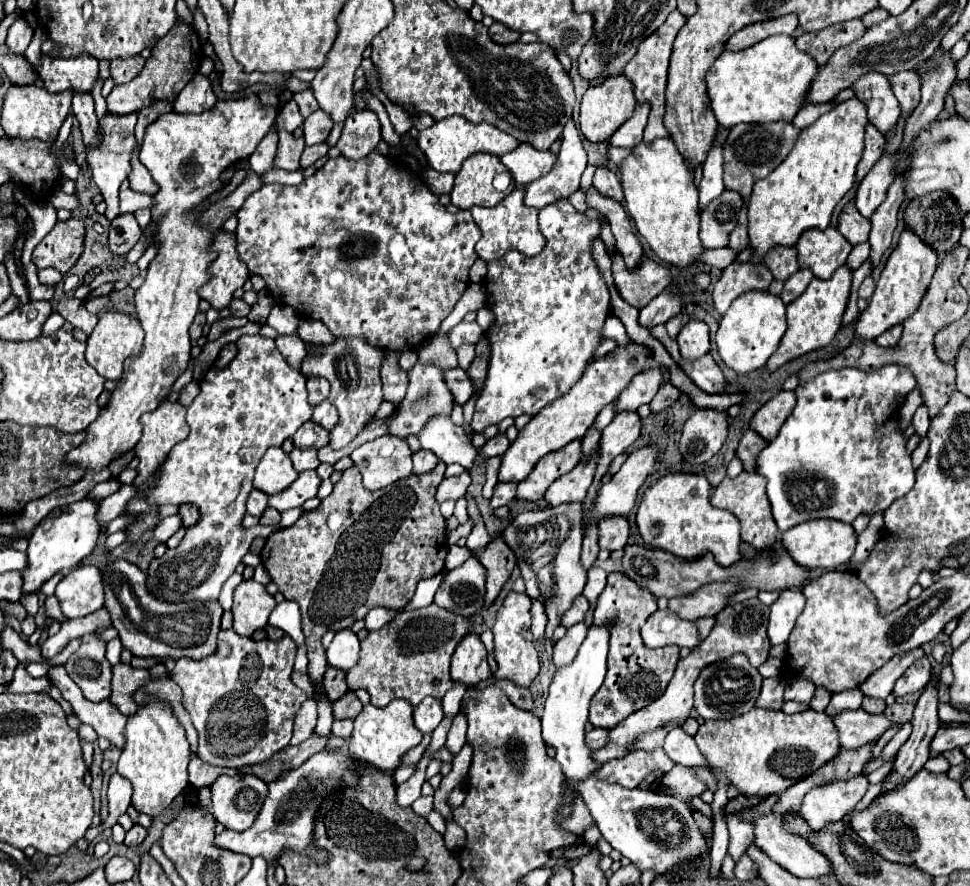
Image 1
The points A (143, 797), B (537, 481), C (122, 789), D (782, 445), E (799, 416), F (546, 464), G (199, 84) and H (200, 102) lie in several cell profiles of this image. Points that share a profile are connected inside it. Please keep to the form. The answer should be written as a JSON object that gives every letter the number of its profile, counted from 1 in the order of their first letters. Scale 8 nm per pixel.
{"A":1,"B":2,"C":3,"D":4,"E":4,"F":2,"G":5,"H":5}

